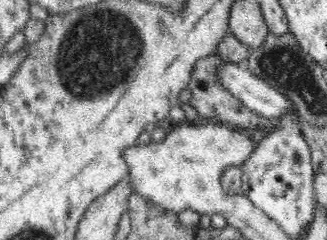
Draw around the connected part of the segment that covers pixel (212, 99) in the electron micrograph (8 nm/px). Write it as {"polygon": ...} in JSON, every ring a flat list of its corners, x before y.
{"polygon":[[214,52,206,58,196,62,191,74,189,88,191,90,191,99,189,104,196,109,198,121,212,124,227,124,232,128,241,128,242,130,264,130,270,132,279,124,278,118,264,118,242,106,242,102,236,98,221,82,219,82,219,68,228,61,224,60,218,52]]}

